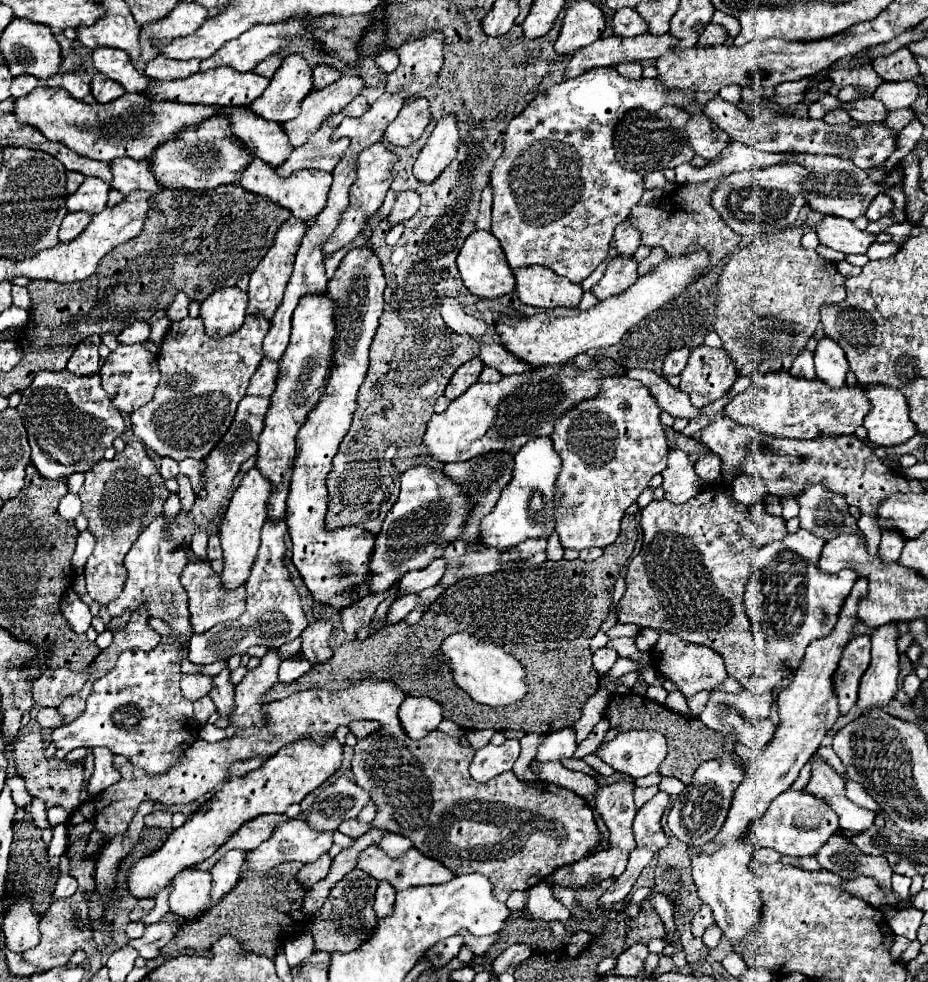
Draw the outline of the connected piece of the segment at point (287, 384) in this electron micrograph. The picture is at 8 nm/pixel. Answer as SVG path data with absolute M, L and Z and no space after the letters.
M301 296L293 312L291 342L279 360L279 380L271 396L271 406L265 416L265 428L259 436L259 450L255 468L271 482L271 496L267 506L267 520L281 520L285 516L285 500L289 492L289 480L295 462L295 436L305 424L307 414L315 408L327 388L327 380L333 366L333 340L335 340L335 312L337 304L321 296Z

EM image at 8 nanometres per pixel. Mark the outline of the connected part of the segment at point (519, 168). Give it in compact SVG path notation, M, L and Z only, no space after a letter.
M593 68L585 74L565 80L539 92L525 110L515 116L509 124L503 154L495 162L491 170L491 188L493 188L493 236L501 242L507 264L511 270L525 266L547 266L559 276L571 282L583 282L605 258L609 250L609 240L613 238L613 230L619 222L623 222L633 204L639 202L645 192L643 176L631 174L621 168L615 158L613 148L613 132L621 116L629 110L651 110L657 112L663 106L679 106L685 112L691 112L691 120L687 124L689 144L695 154L705 160L713 160L721 154L721 150L729 144L729 136L717 130L713 122L705 118L703 112L695 112L695 94L693 92L669 92L655 78L639 78L627 80L619 76L615 68Z

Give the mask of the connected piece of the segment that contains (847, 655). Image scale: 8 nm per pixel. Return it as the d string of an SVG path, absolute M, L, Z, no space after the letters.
M855 636L843 648L843 654L837 662L837 670L833 674L833 688L839 702L839 714L847 714L857 702L859 680L865 674L871 660L871 638Z

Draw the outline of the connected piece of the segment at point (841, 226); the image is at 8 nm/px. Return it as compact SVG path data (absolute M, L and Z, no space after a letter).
M825 216L817 226L817 236L823 246L843 254L865 254L867 248L877 242L877 234L859 230L851 220L839 216Z

